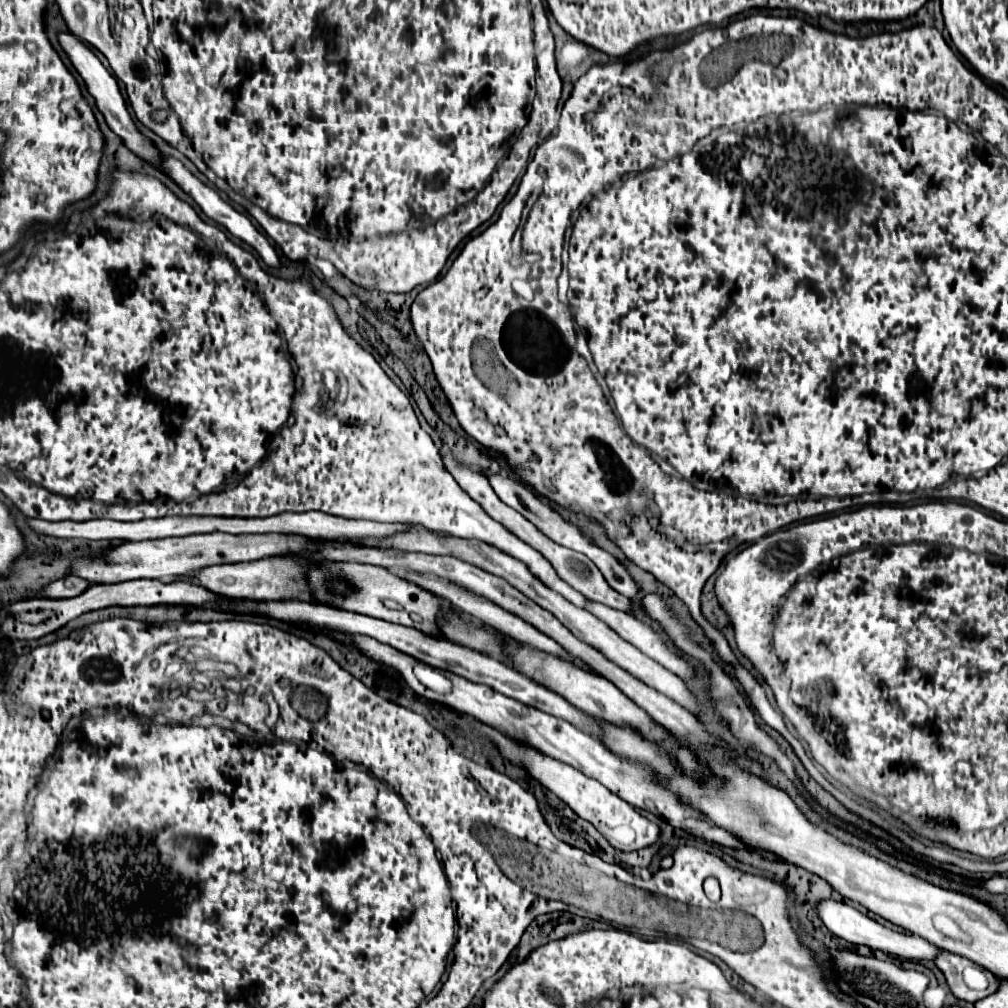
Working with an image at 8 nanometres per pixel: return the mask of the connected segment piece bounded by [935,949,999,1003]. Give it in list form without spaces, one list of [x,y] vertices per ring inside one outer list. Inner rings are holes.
[[[941,949],[939,959],[935,959],[935,965],[943,971],[951,995],[955,995],[959,1001],[977,1003],[979,999],[989,997],[989,995],[999,987],[999,979],[997,979],[995,975],[991,975],[989,971],[985,971],[985,977],[989,979],[989,987],[987,987],[985,991],[973,991],[973,989],[969,989],[969,987],[965,985],[965,981],[963,981],[963,969],[967,969],[967,967],[977,967],[977,965],[971,963],[971,961],[967,961],[967,959],[961,959],[959,955],[953,955],[953,953],[949,953],[949,951],[943,951],[943,949]]]

